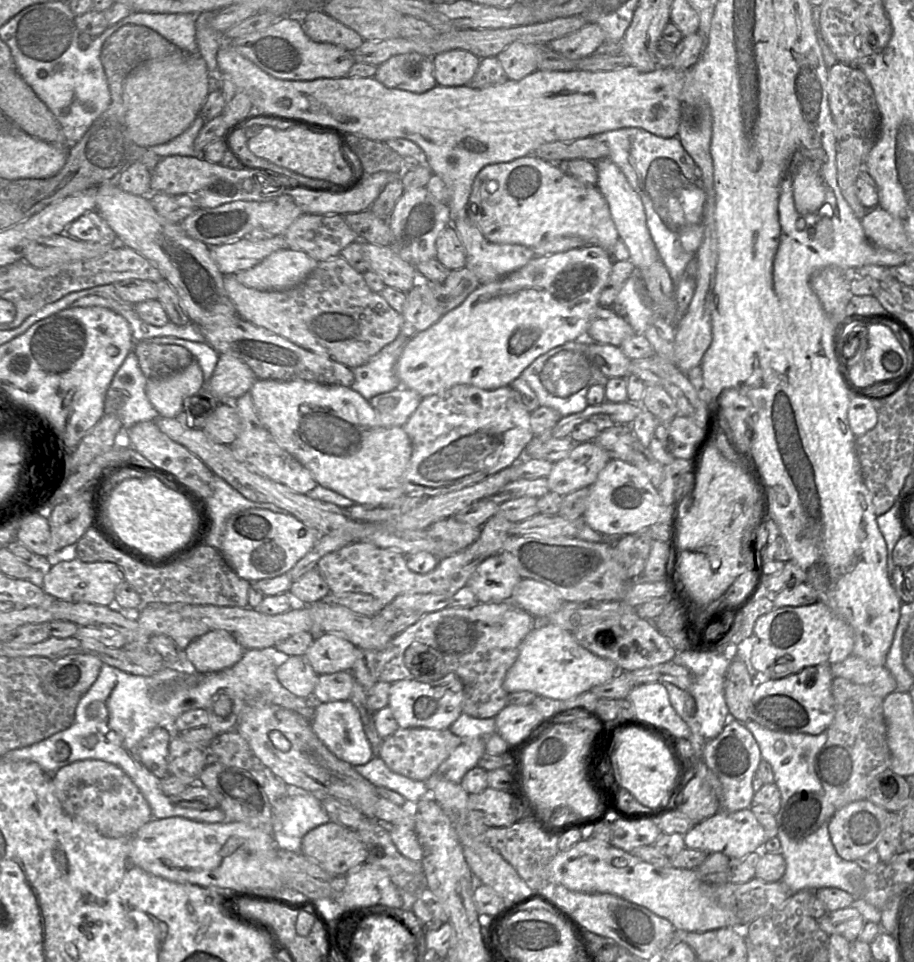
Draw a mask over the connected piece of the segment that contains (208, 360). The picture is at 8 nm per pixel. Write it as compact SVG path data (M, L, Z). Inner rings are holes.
M155 337L147 340L155 344L178 345L187 349L203 372L204 385L210 380L219 359L219 353L206 341L193 342L175 337Z

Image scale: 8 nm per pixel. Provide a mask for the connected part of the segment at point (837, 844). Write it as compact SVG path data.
M867 799L855 801L839 809L828 822L831 841L838 855L847 861L856 861L876 849L882 838L888 811Z

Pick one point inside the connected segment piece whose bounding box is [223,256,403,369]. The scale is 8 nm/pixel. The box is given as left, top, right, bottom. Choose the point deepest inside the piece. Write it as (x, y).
(332, 312)

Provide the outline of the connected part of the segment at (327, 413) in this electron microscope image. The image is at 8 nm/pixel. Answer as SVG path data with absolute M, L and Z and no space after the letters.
M257 379L249 392L260 421L275 442L306 467L317 484L349 498L353 504L383 505L405 495L403 475L412 454L409 437L403 427L382 426L369 401L351 387Z

